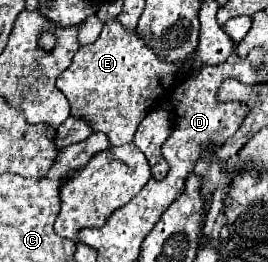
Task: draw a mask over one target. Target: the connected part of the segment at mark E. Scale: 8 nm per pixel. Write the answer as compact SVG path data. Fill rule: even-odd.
M116 19L106 21L104 29L94 45L82 45L72 59L72 65L56 79L56 87L68 97L72 115L56 131L56 145L68 147L84 141L92 129L108 135L114 147L132 143L140 121L174 89L174 73L180 63L168 65L150 51L144 41L124 29ZM82 119L86 121L82 121Z

